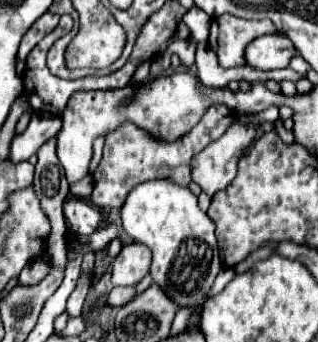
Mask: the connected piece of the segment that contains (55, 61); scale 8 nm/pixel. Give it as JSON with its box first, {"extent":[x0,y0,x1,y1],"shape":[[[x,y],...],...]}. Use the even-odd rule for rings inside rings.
{"extent":[47,32,77,80],"shape":[[[73,32],[65,34],[63,38],[59,38],[59,40],[51,46],[51,50],[49,50],[47,66],[49,66],[51,74],[55,74],[57,78],[67,78],[67,80],[77,78],[77,72],[75,72],[75,70],[69,70],[69,68],[65,66],[65,58],[63,58],[65,48],[67,48],[67,44],[69,44],[71,40],[73,40]]]}

